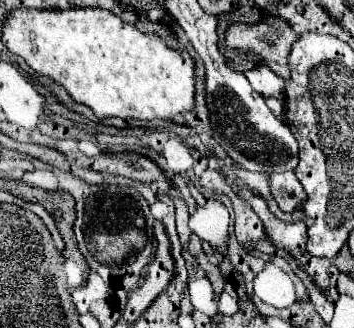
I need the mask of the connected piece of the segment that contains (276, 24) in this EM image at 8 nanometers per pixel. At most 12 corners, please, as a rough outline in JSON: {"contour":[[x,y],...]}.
{"contour":[[275,16],[233,24],[227,46],[253,50],[289,80],[289,50],[299,36]]}

